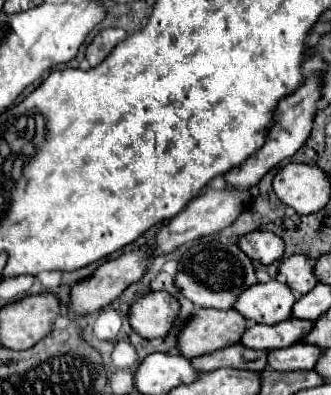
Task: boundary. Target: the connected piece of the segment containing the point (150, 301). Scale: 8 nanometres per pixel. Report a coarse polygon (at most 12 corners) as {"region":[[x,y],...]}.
{"region":[[148,292],[128,308],[142,338],[164,338],[178,314],[168,292]]}

